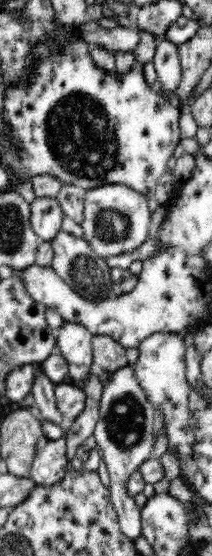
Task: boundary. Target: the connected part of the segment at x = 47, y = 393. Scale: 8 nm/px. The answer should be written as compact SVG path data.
M41 362L34 363L32 366L34 366L34 383L31 392L35 399L34 411L38 416L45 417L56 425L67 423L56 405L54 382L48 379Z

